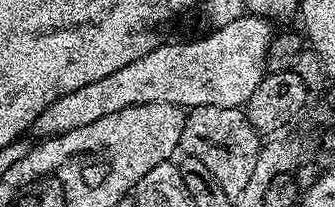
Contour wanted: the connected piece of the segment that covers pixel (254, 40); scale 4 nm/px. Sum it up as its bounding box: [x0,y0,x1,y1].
[33,16,273,139]

